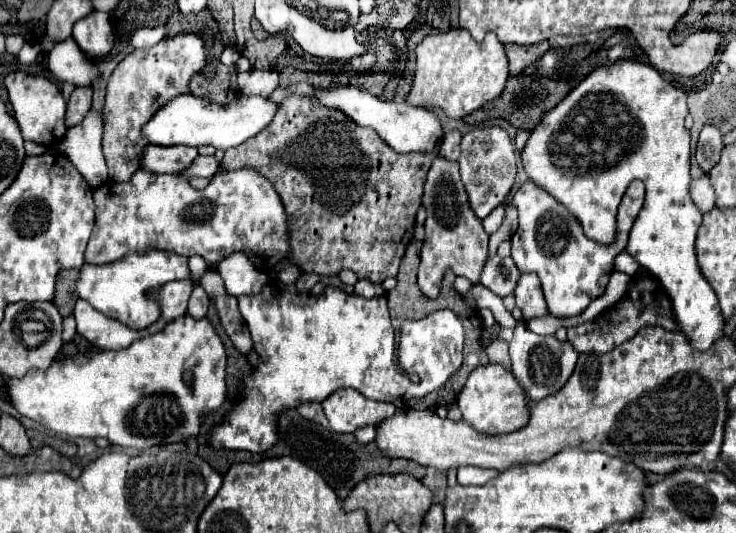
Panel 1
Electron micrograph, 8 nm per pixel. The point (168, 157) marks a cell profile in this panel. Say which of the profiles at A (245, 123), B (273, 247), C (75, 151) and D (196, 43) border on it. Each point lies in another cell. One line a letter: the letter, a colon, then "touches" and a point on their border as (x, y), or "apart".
A: touches (174, 145)
B: touches (161, 172)
C: apart
D: touches (142, 155)

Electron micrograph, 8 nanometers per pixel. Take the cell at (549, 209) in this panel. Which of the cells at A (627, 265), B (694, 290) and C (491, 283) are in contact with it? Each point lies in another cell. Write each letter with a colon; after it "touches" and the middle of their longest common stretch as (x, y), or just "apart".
A: touches (615, 258)
B: touches (616, 216)
C: touches (515, 264)

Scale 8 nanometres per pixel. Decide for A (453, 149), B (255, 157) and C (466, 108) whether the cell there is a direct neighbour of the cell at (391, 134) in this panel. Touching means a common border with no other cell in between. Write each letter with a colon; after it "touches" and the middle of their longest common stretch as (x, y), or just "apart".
A: touches (440, 142)
B: touches (367, 127)
C: touches (415, 105)

